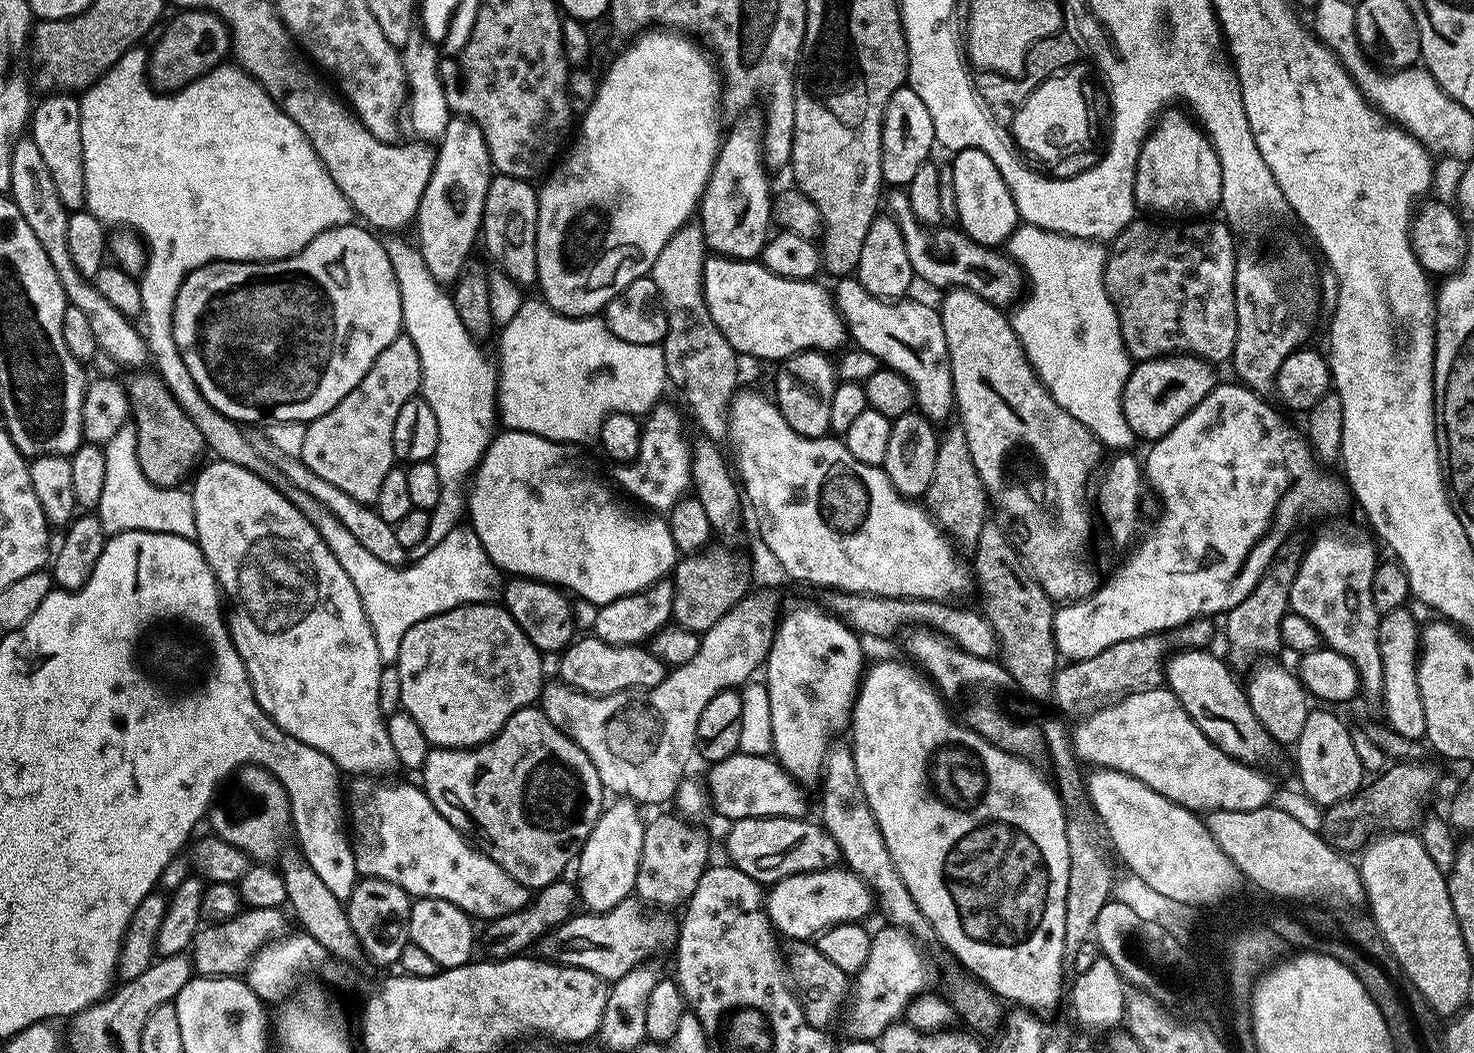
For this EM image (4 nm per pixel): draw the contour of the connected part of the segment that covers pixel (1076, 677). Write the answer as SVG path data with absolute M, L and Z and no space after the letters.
M1201 618L1174 628L1170 632L1142 638L1130 638L1126 642L1118 642L1118 646L1110 646L1110 650L1102 650L1089 660L1068 662L1057 671L1052 680L1051 699L1068 716L1083 718L1098 708L1105 707L1117 698L1129 696L1132 692L1145 692L1161 687L1165 683L1164 666L1173 650L1189 648L1207 649L1212 635L1217 635L1211 619Z

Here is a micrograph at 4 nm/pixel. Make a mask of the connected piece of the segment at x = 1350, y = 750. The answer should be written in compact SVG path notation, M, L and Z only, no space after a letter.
M1309 711L1306 726L1302 726L1302 734L1295 742L1294 751L1296 751L1296 772L1300 775L1299 787L1314 803L1333 806L1343 803L1344 800L1361 791L1366 773L1361 762L1358 762L1357 751L1354 750L1349 733L1349 725L1344 725L1332 713L1335 711L1324 711L1328 712Z

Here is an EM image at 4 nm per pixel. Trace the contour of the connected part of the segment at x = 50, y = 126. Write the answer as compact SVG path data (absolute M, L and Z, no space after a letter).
M48 94L44 101L37 103L32 109L30 117L30 139L46 162L50 175L54 177L54 187L58 189L58 195L62 198L62 206L66 206L69 213L81 211L86 204L86 174L82 162L82 122L80 121L80 102L72 94Z

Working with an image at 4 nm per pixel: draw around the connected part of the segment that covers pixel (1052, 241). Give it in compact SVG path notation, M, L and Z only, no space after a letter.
M1021 223L1006 241L1006 252L1020 265L1028 283L1026 295L1015 305L1016 313L1010 316L1016 337L1024 347L1024 357L1032 363L1032 368L1048 387L1054 402L1058 402L1070 418L1078 418L1078 422L1082 422L1082 426L1086 426L1086 430L1090 430L1105 449L1131 449L1128 447L1137 443L1138 438L1126 422L1122 394L1134 361L1124 345L1116 307L1104 285L1104 263L1108 260L1105 245Z

